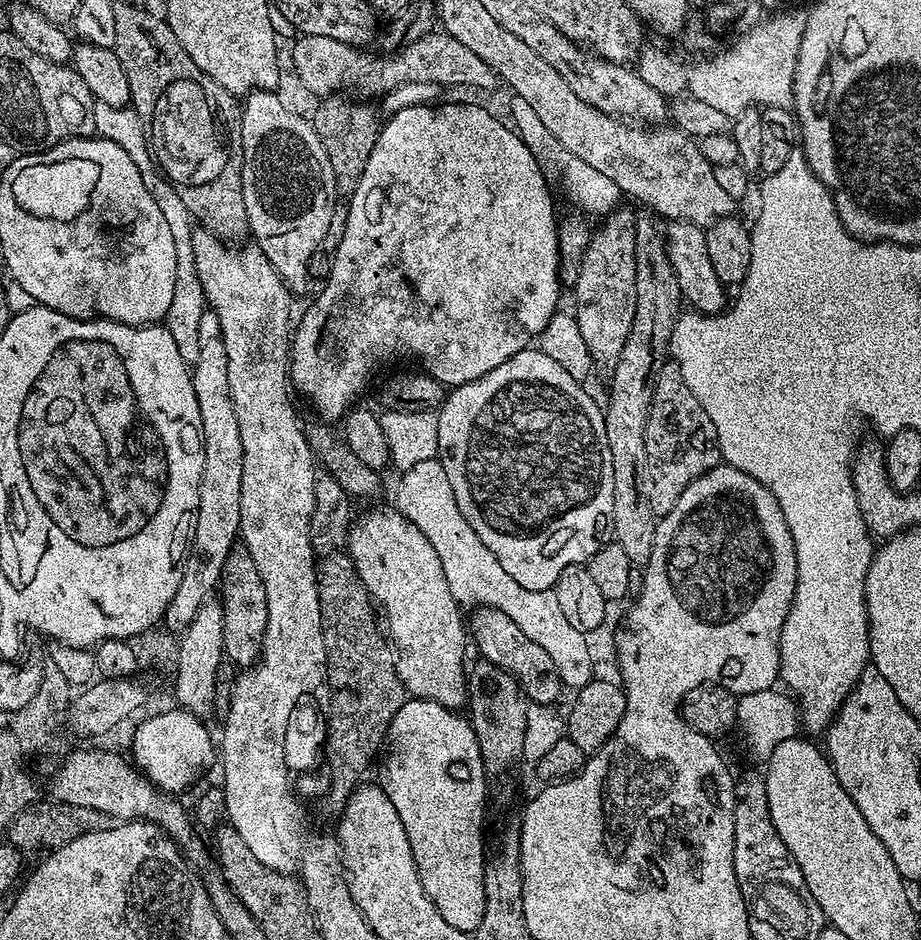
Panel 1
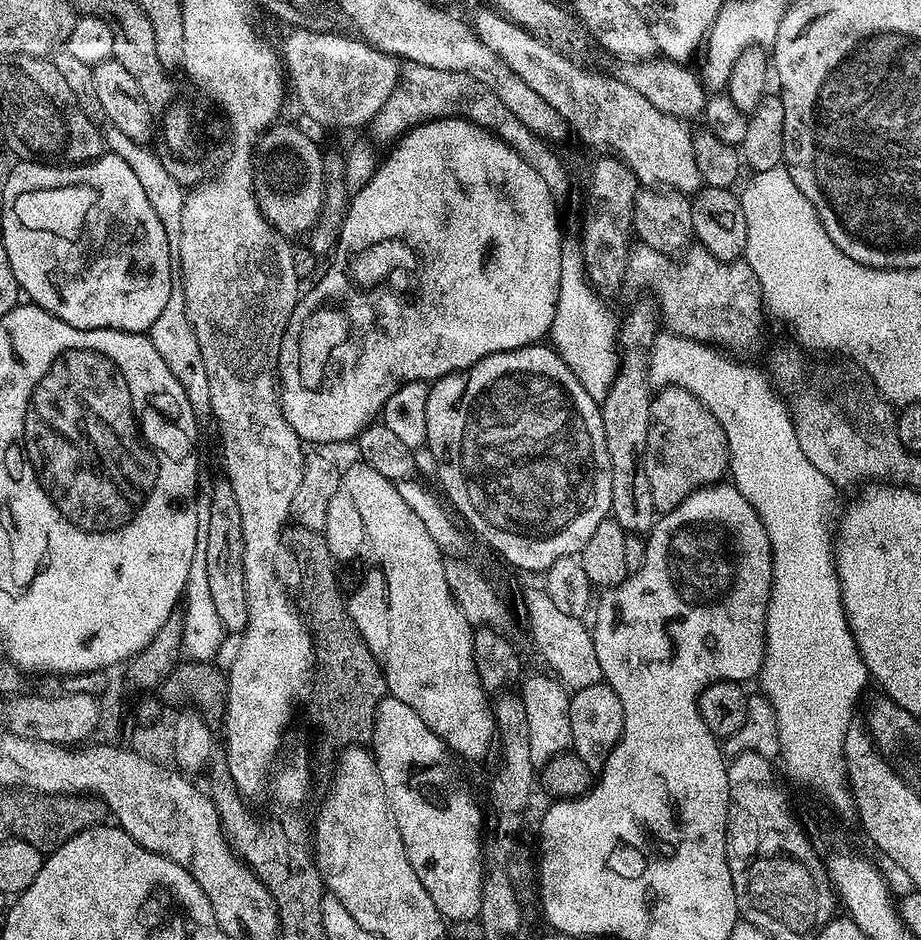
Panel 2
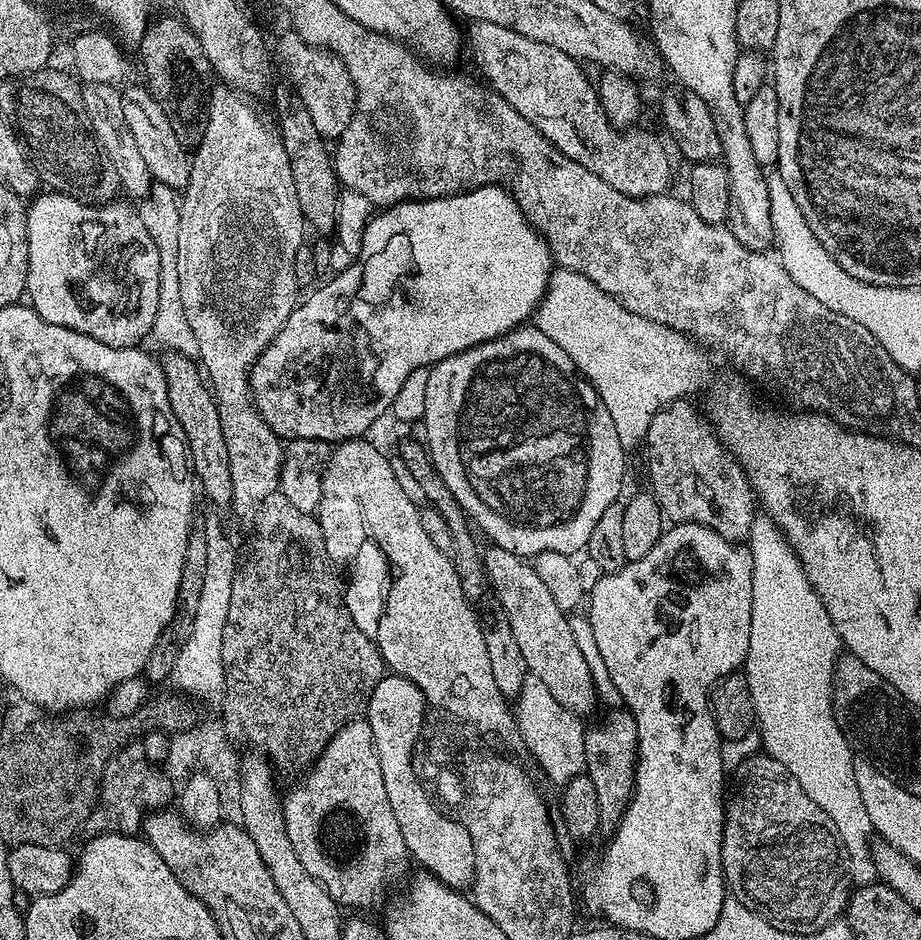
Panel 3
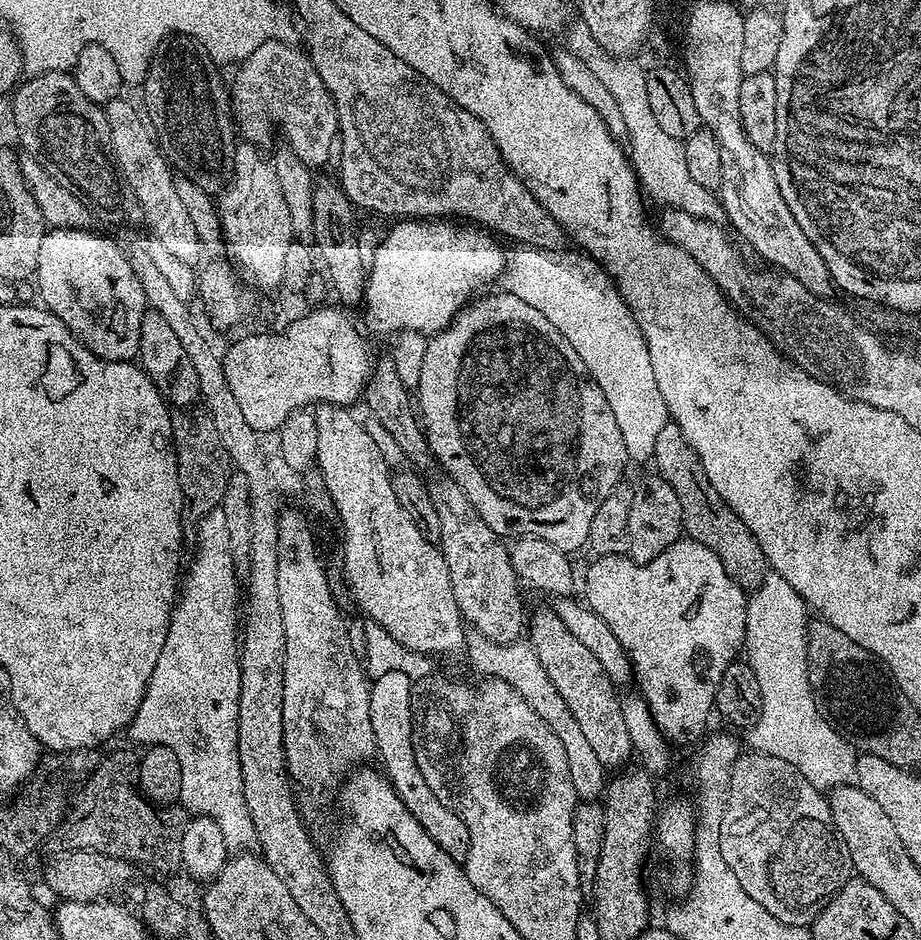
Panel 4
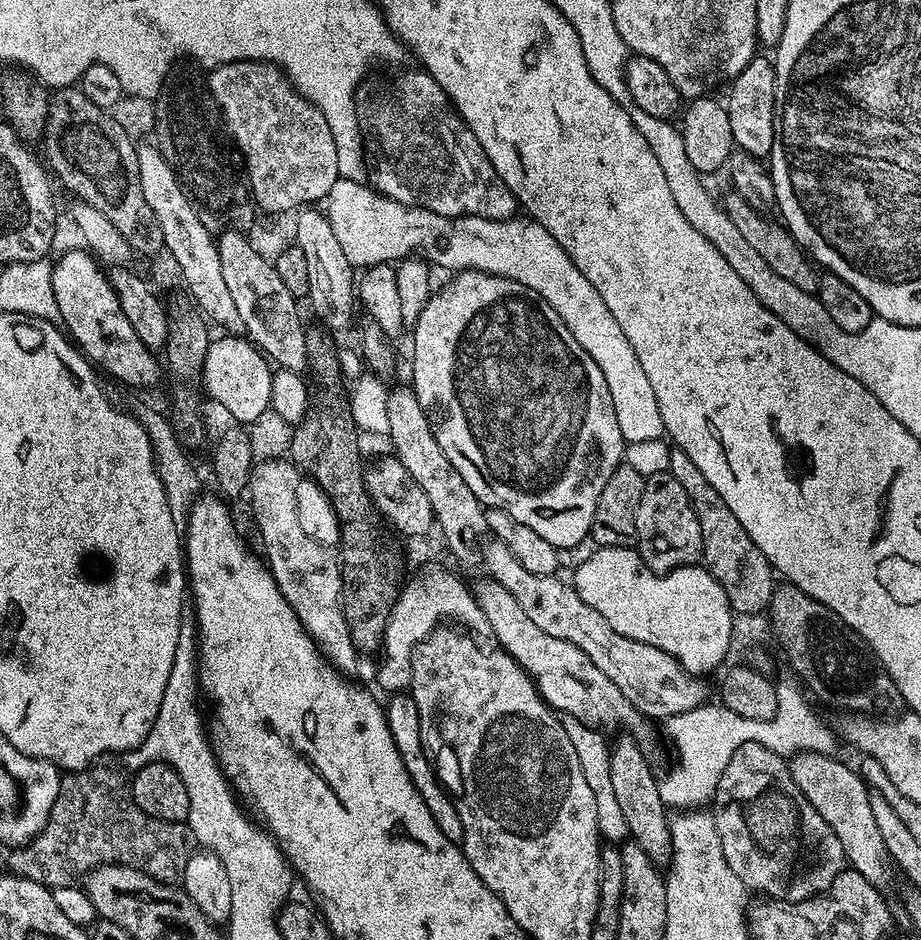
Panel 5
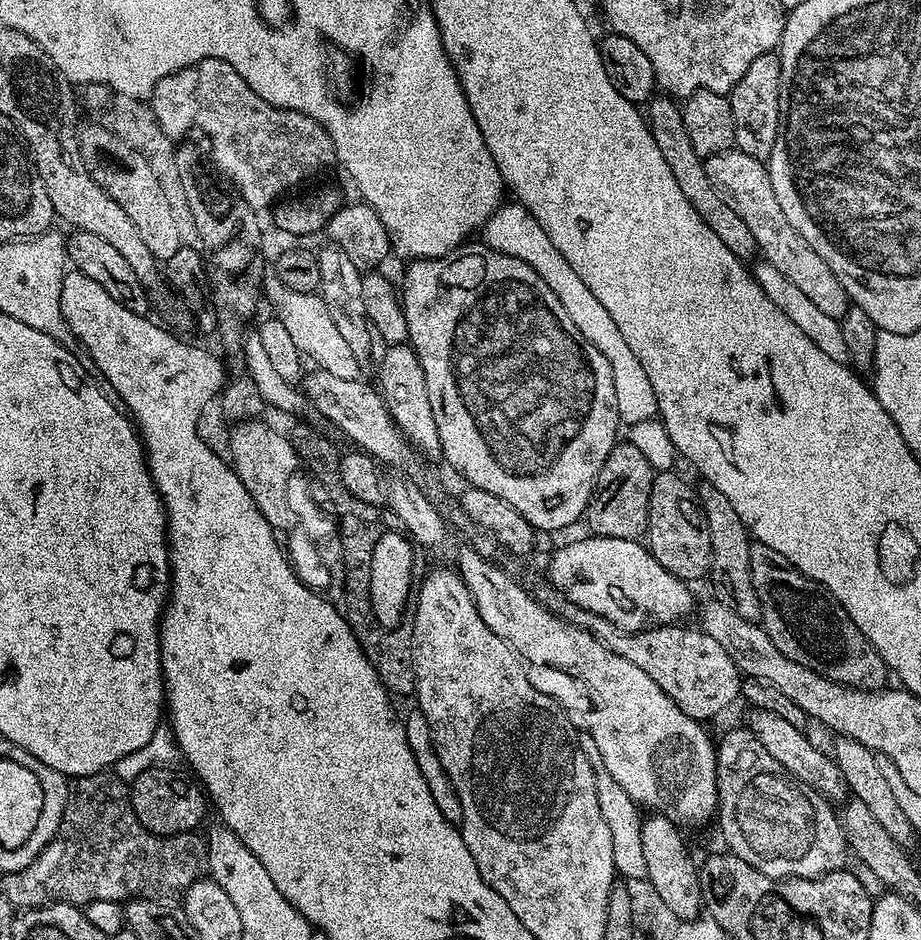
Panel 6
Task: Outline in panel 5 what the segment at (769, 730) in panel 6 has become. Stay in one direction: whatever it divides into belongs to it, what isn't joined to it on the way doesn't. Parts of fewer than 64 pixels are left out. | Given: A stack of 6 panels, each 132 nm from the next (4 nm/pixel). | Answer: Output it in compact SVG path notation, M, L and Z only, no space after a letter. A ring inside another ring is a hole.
M797 752L788 760L788 769L794 778L794 786L806 794L806 802L822 814L822 822L834 830L838 842L842 842L845 861L851 871L862 874L866 882L875 888L888 890L892 884L894 865L882 842L882 833L874 822L874 810L870 810L870 788L855 767L835 760L835 755L823 756L817 752Z

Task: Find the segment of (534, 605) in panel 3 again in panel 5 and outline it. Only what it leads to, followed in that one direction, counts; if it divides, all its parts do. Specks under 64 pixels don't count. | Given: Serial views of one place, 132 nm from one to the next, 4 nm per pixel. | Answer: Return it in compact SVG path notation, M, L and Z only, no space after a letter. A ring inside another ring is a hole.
M632 734L620 735L624 736L618 737L616 741L613 739L610 744L610 779L613 780L618 806L622 806L622 814L626 818L628 835L657 866L667 865L672 859L672 824L670 819L668 820L669 809L660 793L660 780L652 773L652 768L648 765L648 760L644 757L639 742L632 737Z

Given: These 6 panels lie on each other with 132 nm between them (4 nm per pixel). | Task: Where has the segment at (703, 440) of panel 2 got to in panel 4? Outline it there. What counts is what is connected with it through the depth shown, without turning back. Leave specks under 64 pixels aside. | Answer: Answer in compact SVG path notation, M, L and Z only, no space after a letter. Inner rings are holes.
M669 422L662 426L658 434L658 442L654 442L654 454L652 455L655 471L674 488L678 494L679 505L682 506L683 531L687 539L696 540L706 550L714 550L718 554L718 562L726 566L726 574L745 592L751 594L756 592L769 574L766 554L762 554L762 546L758 546L758 538L746 530L746 522L722 502L718 490L710 486L710 478L706 478L706 470L702 470L702 462L698 462L698 454L682 438L682 430Z

